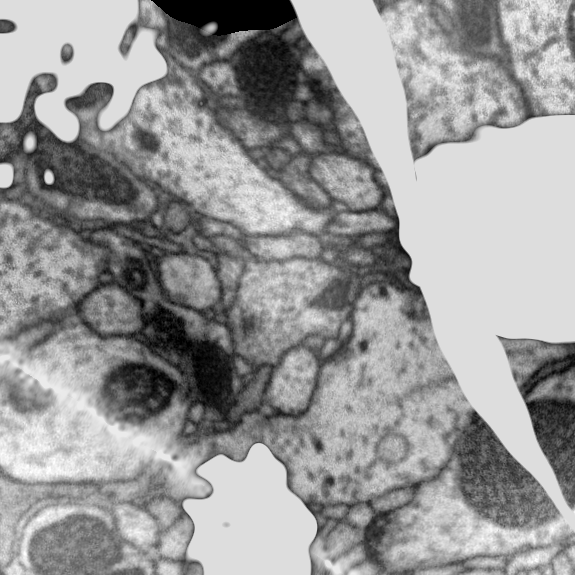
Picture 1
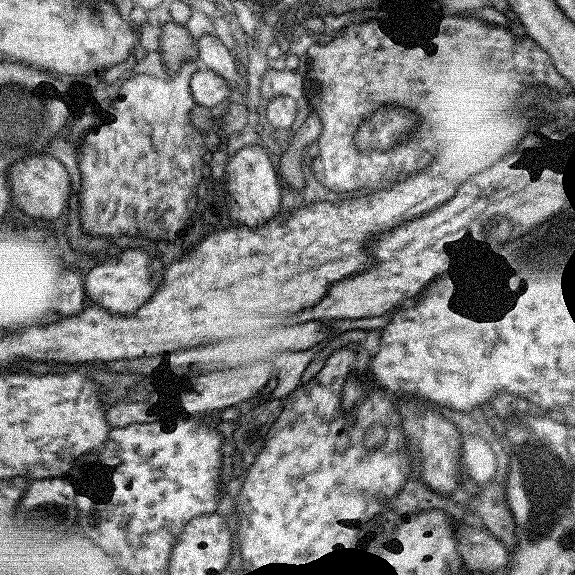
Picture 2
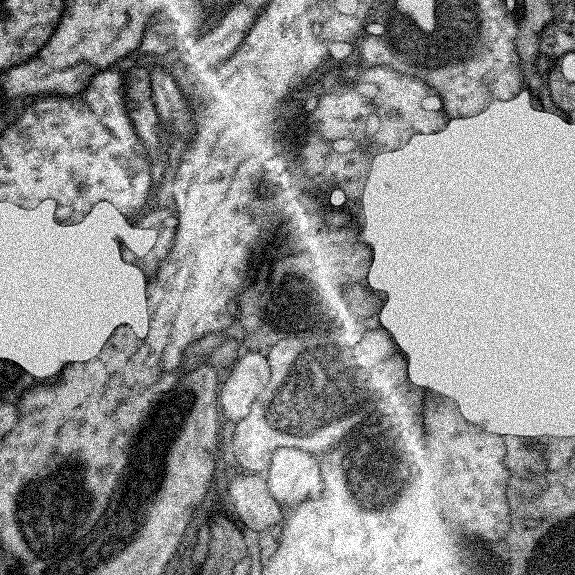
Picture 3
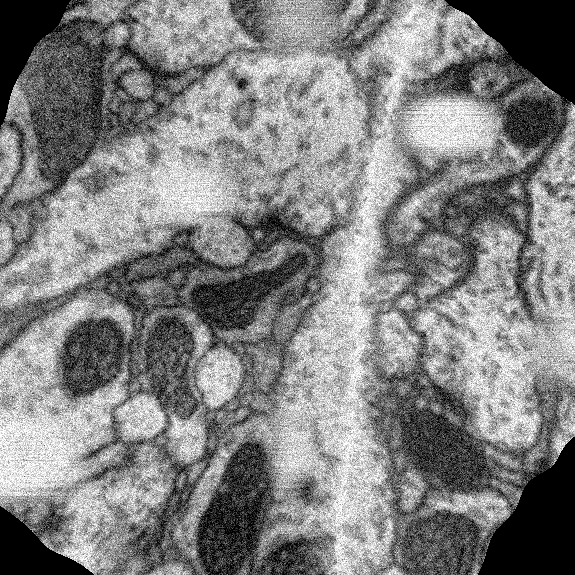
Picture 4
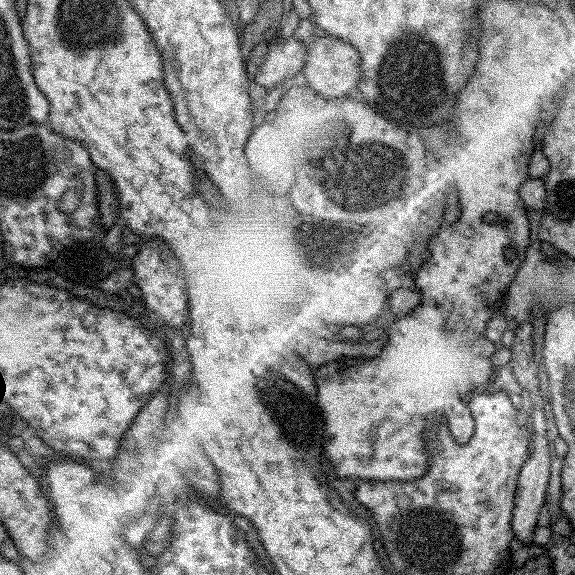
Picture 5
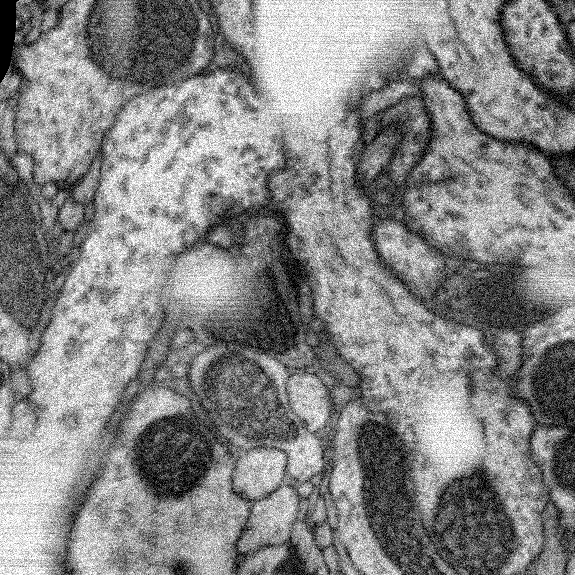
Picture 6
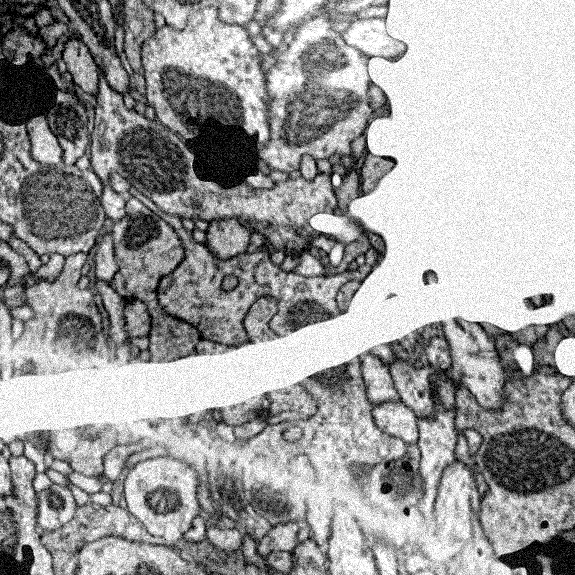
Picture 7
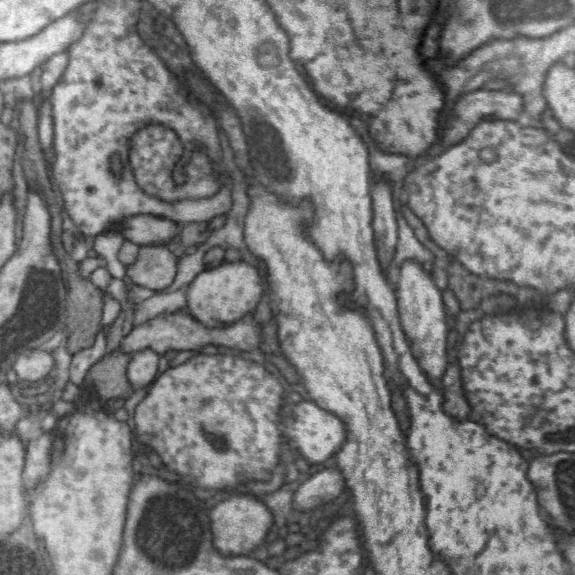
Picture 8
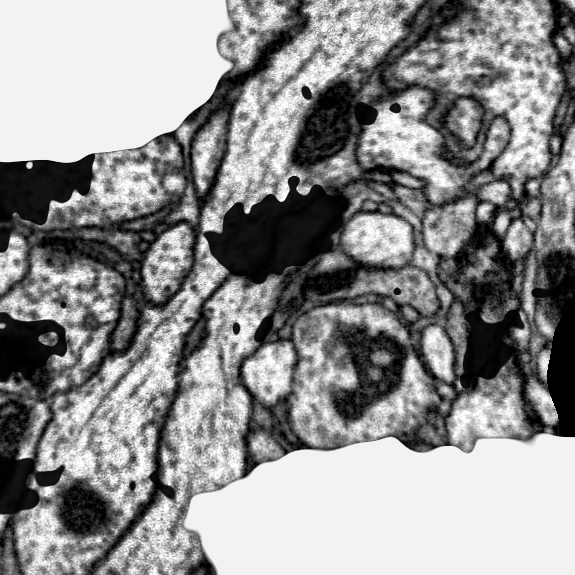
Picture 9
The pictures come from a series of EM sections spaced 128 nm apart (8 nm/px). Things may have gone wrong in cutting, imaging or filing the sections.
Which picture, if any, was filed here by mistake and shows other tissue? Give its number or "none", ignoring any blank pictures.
7

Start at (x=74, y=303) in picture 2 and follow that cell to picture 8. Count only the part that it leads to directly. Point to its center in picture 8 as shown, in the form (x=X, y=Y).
(x=323, y=487)

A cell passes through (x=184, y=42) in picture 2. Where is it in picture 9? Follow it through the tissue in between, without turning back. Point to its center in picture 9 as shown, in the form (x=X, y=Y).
(x=456, y=328)

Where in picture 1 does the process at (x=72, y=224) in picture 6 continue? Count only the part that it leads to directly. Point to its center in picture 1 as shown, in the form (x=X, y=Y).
(x=341, y=538)

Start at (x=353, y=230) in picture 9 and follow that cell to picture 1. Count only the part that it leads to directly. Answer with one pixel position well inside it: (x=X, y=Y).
(x=291, y=386)

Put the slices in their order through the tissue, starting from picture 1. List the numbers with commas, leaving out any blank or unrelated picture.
1, 4, 6, 3, 5, 9, 8, 2

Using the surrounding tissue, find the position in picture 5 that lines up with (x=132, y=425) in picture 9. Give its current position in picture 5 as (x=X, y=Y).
(x=129, y=95)

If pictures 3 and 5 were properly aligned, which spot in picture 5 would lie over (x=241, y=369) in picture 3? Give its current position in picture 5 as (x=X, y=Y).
(x=269, y=182)

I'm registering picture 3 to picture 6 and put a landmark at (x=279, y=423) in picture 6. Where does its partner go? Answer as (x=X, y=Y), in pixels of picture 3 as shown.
(x=279, y=409)

